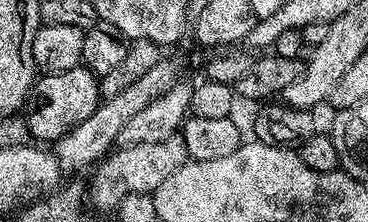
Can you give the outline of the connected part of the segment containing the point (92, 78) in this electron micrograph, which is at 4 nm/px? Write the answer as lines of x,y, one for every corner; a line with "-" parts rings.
83,65
68,72
42,74
35,81
24,106
24,117
30,129
31,139
42,144
53,144
68,132
72,132
76,124
84,124
84,120
88,120
88,116
92,116
92,112
96,112
98,107
98,84
99,79

